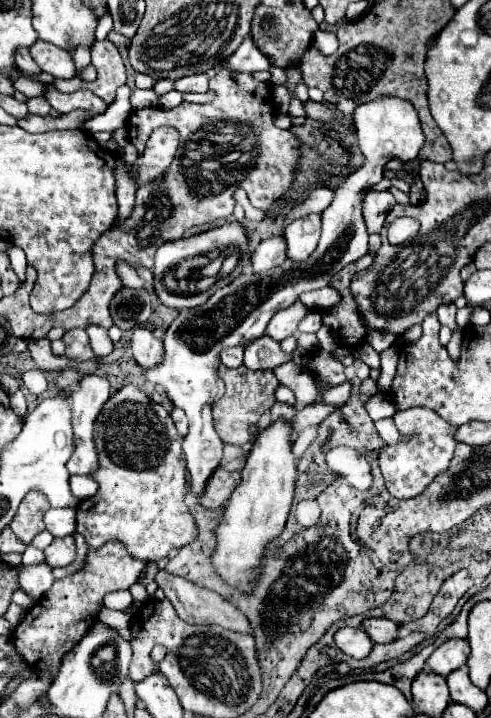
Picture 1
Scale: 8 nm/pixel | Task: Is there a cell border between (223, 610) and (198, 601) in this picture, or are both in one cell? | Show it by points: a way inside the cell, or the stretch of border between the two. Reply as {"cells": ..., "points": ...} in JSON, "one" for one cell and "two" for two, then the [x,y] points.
{"cells":"one","points":[[210,605]]}

